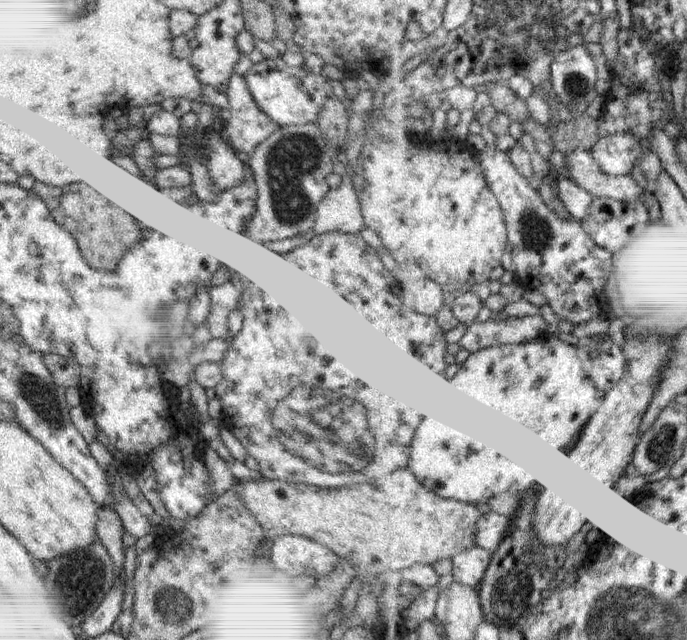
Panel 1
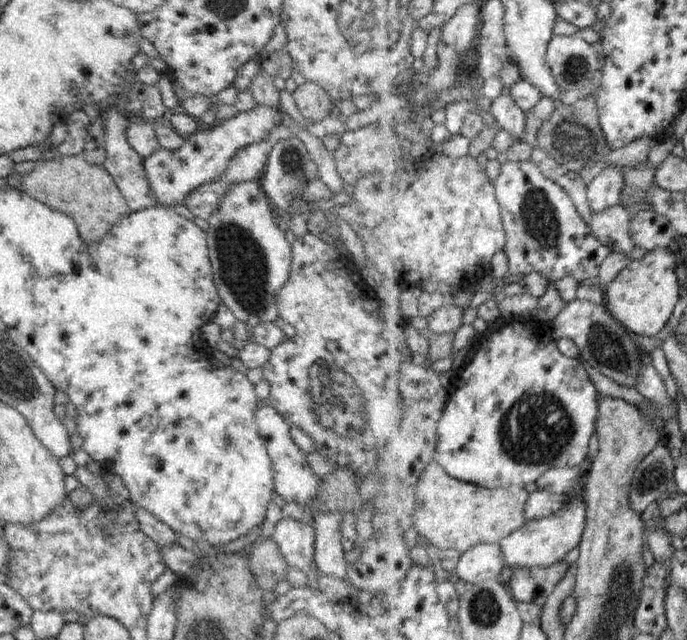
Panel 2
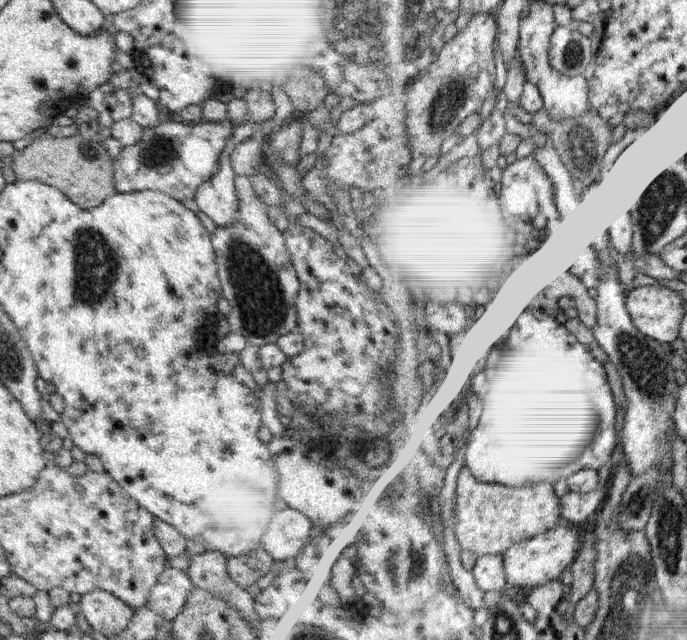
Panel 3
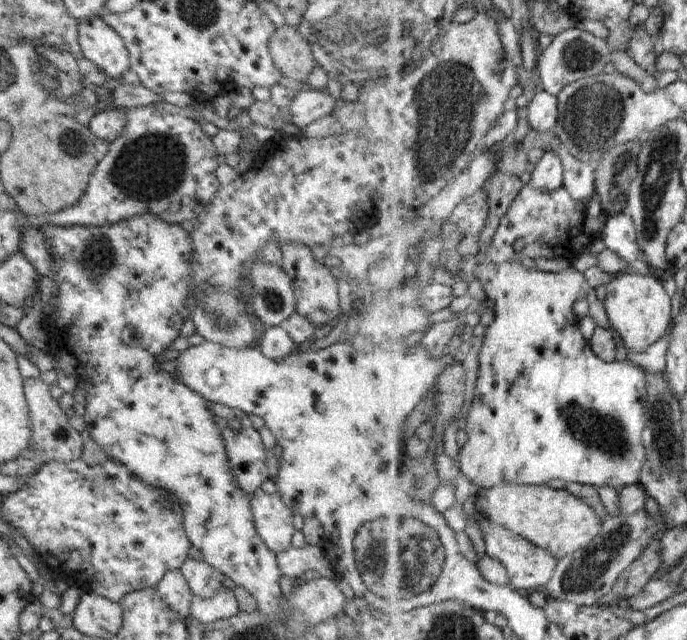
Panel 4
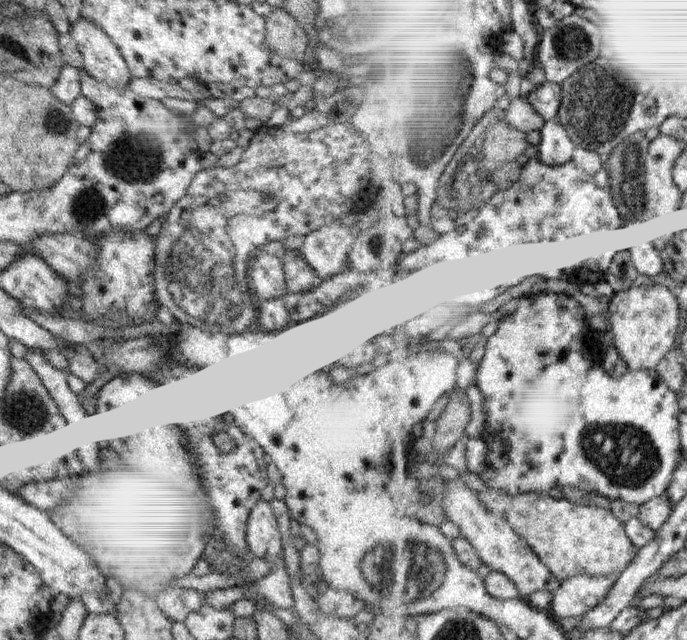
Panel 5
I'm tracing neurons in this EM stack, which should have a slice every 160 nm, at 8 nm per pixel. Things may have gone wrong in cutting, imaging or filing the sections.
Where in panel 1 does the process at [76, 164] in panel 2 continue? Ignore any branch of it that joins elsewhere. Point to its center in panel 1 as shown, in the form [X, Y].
[107, 233]

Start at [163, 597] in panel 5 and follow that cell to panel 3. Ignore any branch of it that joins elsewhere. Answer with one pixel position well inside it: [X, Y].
[168, 599]

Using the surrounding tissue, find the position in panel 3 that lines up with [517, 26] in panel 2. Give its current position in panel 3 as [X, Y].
[521, 24]

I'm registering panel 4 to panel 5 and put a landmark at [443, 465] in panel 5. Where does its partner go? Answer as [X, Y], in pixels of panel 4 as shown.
[440, 456]

